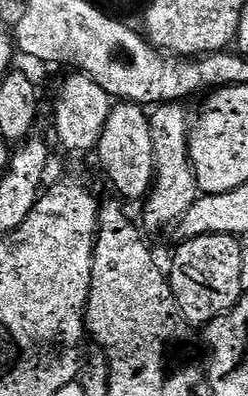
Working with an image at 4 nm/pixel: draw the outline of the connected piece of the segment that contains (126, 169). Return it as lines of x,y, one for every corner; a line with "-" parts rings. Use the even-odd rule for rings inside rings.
115,102
110,109
108,125
104,125
104,133
98,142
96,158
102,162
103,173
123,195
123,200
145,200
154,185
154,145
150,115
136,103

